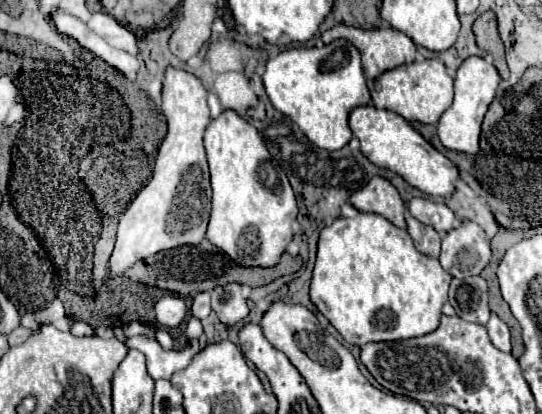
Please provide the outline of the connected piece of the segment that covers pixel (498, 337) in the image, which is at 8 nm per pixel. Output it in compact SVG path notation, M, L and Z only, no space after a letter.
M495 313L491 315L491 319L489 319L489 323L487 323L487 331L489 331L491 343L493 343L497 349L501 349L501 351L505 351L505 353L511 351L511 333L509 333L509 327L507 327Z

